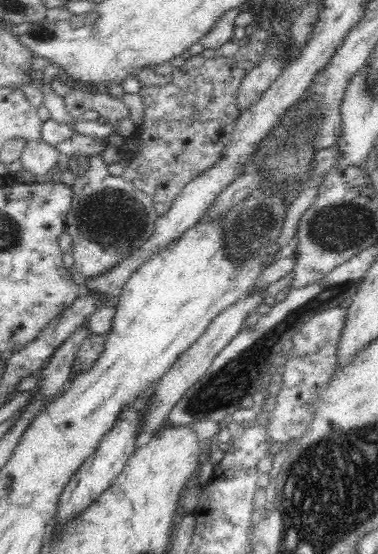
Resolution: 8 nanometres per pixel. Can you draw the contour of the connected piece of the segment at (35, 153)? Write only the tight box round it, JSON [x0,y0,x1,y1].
[19,141,58,177]

